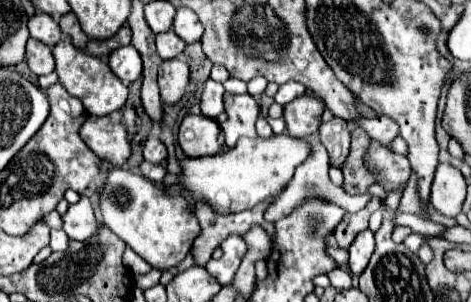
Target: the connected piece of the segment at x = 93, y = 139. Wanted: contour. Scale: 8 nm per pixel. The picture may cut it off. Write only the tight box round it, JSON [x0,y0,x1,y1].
[80,117,130,165]

